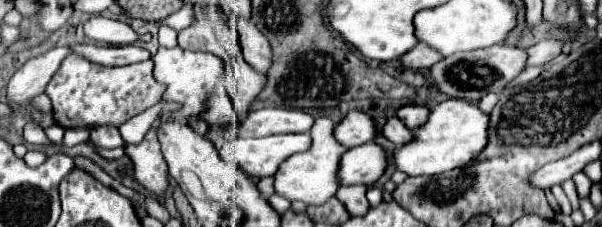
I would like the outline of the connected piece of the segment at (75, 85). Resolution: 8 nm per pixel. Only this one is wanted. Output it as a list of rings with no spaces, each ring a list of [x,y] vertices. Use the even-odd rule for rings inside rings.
[[[67,55],[51,77],[45,93],[53,103],[53,115],[59,125],[121,125],[163,97],[163,85],[153,77],[153,61],[131,63],[125,67],[103,67],[83,57]]]

